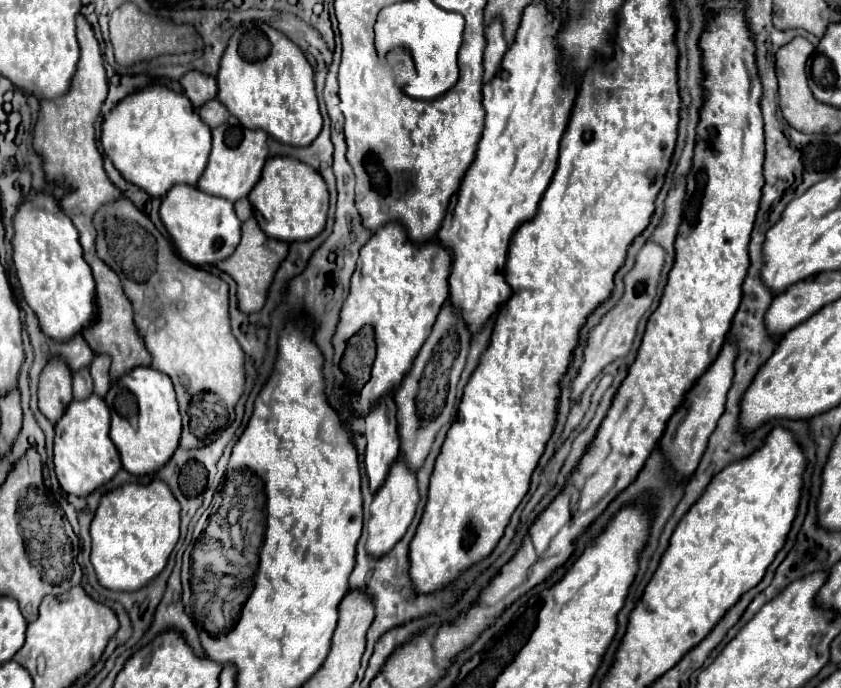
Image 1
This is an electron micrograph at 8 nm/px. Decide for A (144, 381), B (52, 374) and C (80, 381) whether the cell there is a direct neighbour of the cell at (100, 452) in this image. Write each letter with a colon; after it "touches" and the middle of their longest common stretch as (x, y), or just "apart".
A: touches (108, 433)
B: touches (63, 412)
C: touches (83, 398)

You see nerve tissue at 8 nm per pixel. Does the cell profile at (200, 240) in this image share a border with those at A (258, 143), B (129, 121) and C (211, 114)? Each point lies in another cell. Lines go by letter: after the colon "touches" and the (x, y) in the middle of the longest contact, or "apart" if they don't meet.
A: touches (213, 195)
B: touches (178, 184)
C: apart

